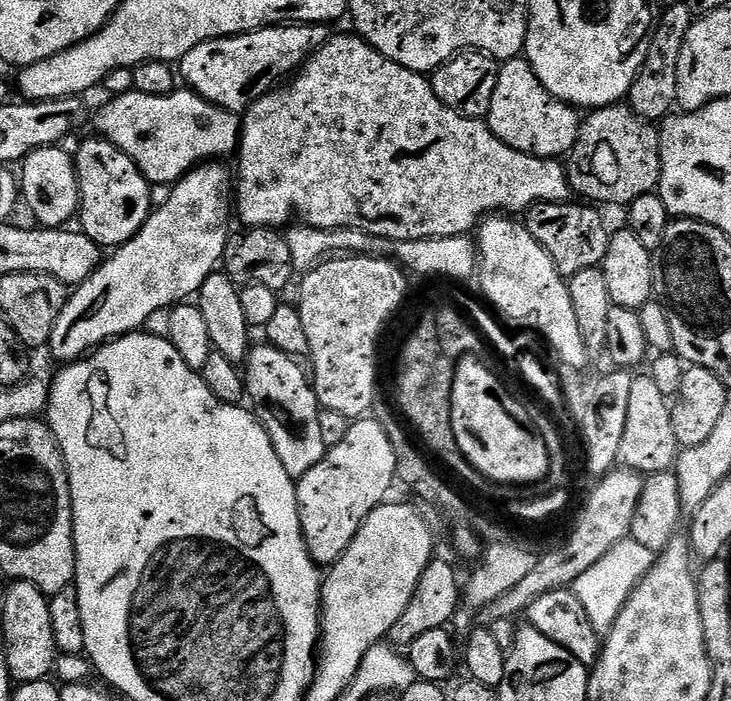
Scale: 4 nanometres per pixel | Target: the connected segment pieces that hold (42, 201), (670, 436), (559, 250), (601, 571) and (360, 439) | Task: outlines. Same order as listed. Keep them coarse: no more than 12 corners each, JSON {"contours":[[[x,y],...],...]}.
{"contours":[[[64,146],[34,149],[20,172],[35,223],[63,228],[80,210]],[[650,374],[630,386],[619,463],[669,471],[678,459],[670,400]],[[534,204],[529,234],[565,278],[603,265],[610,239],[595,207]],[[620,540],[572,583],[606,636],[656,554]],[[355,421],[296,484],[304,541],[337,564],[397,483],[389,429]]]}

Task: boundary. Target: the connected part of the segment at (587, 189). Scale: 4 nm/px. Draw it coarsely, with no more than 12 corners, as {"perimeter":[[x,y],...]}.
{"perimeter":[[628,106],[581,123],[571,191],[631,206],[655,193],[660,128]]}

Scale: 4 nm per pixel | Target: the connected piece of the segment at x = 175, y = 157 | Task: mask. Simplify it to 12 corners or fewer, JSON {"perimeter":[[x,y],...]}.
{"perimeter":[[191,90],[100,112],[149,185],[240,147],[242,120]]}

